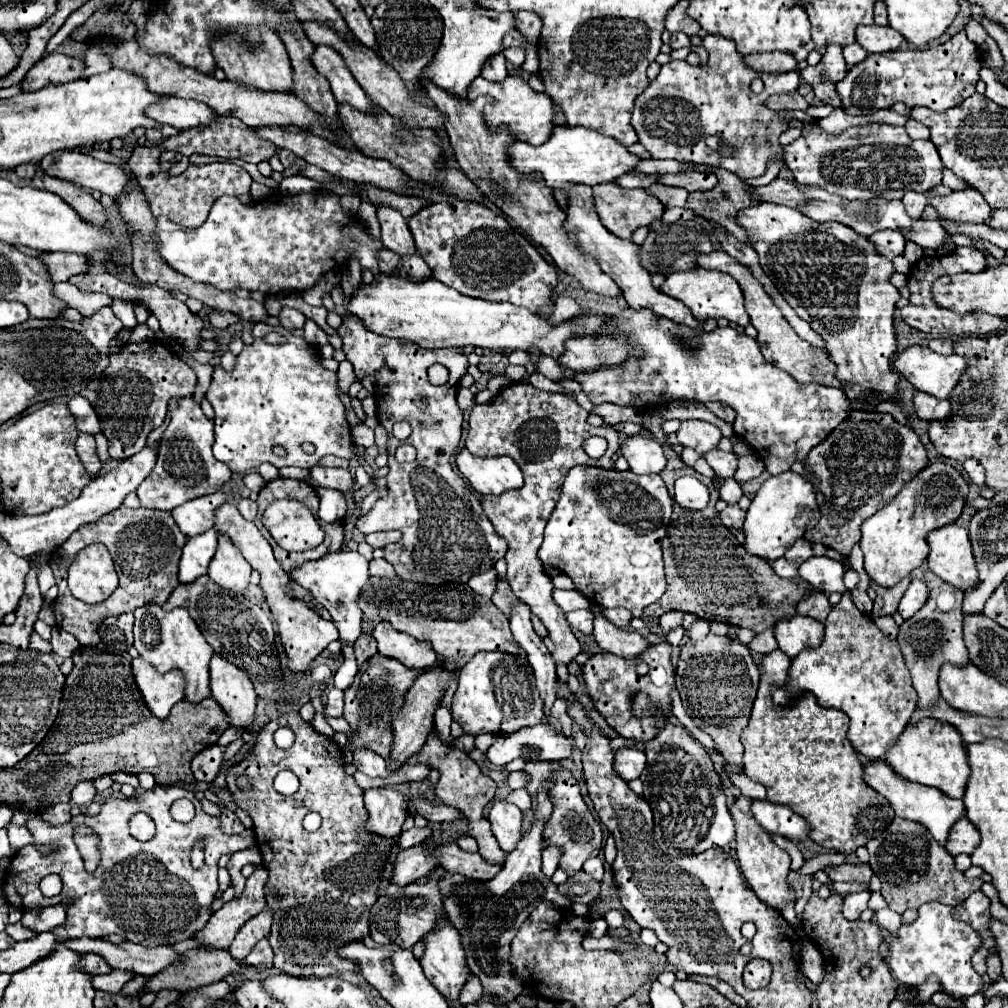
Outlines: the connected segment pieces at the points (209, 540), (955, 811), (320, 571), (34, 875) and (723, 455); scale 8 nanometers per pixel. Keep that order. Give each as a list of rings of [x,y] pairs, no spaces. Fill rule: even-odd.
[[[208,529],[206,533],[188,539],[178,565],[180,583],[194,583],[196,577],[206,575],[208,563],[216,553],[216,543],[216,529]]]
[[[882,759],[876,763],[872,763],[872,761],[864,763],[864,781],[868,787],[872,787],[874,791],[878,791],[882,797],[888,799],[890,807],[894,809],[894,813],[898,817],[922,823],[940,845],[946,843],[952,823],[956,823],[956,819],[960,819],[966,813],[964,803],[960,799],[958,801],[948,799],[942,791],[936,791],[932,787],[920,787],[920,783],[908,783],[906,779],[896,777],[896,771],[892,771],[892,767],[888,767],[888,763]]]
[[[338,551],[328,553],[316,561],[308,561],[300,567],[296,567],[292,573],[292,581],[308,589],[318,603],[322,603],[330,615],[332,621],[336,621],[336,629],[340,633],[340,641],[346,645],[354,645],[360,637],[362,627],[362,611],[358,609],[356,601],[362,589],[368,585],[368,559],[362,557],[358,551]]]
[[[154,785],[132,799],[106,801],[102,811],[92,817],[78,815],[64,825],[50,825],[42,817],[34,817],[26,827],[38,843],[52,841],[58,843],[60,849],[50,855],[40,855],[34,845],[26,845],[14,853],[2,877],[2,891],[8,903],[20,911],[64,903],[68,911],[66,923],[58,927],[60,937],[106,937],[118,933],[144,947],[192,939],[212,915],[210,903],[218,891],[218,859],[256,845],[254,831],[248,829],[240,835],[224,835],[220,831],[220,819],[206,815],[192,791],[164,785]],[[180,797],[190,799],[196,807],[196,815],[190,823],[176,823],[170,815],[170,805]],[[138,811],[146,811],[156,823],[156,835],[146,843],[128,833],[128,821]],[[80,823],[86,823],[100,835],[102,861],[94,873],[84,869],[84,861],[72,839],[72,831]],[[202,835],[206,835],[206,857],[204,865],[194,869],[190,865],[190,849]],[[50,873],[62,877],[62,893],[56,897],[44,897],[40,891],[40,881]]]
[[[716,449],[716,451],[710,451],[710,455],[704,455],[704,459],[714,469],[716,477],[734,477],[738,467],[738,457],[734,453]]]

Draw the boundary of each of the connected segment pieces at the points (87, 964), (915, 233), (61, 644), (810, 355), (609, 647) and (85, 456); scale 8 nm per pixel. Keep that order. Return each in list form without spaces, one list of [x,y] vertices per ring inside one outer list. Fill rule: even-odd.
[[[84,955],[80,959],[80,969],[86,975],[104,975],[104,973],[112,971],[112,967],[108,967],[108,963],[104,963],[104,959],[100,959],[100,955]]]
[[[924,219],[912,223],[912,231],[904,231],[902,235],[906,237],[906,241],[912,241],[924,249],[938,249],[944,245],[944,239],[948,237],[940,223]]]
[[[52,627],[50,643],[52,643],[52,651],[58,653],[60,657],[70,657],[80,647],[80,643],[72,635],[68,635],[66,631],[62,631],[58,627]]]
[[[720,249],[712,251],[712,255],[700,255],[700,259],[696,259],[696,265],[702,267],[702,269],[716,269],[716,271],[728,273],[738,281],[738,285],[740,285],[740,289],[744,293],[746,313],[750,317],[750,323],[758,331],[756,341],[758,341],[758,345],[762,349],[764,359],[768,359],[768,363],[772,363],[774,367],[786,371],[788,375],[792,375],[800,383],[822,383],[822,385],[840,387],[840,381],[836,379],[836,365],[828,359],[826,351],[820,351],[818,347],[812,347],[810,343],[800,339],[792,327],[788,327],[788,321],[784,319],[780,309],[772,303],[772,297],[766,295],[766,291],[754,279],[754,275],[752,275],[752,271],[748,271],[748,267],[744,267],[740,261],[732,259],[728,253],[720,251]]]
[[[602,611],[594,613],[594,639],[602,651],[614,653],[624,659],[638,657],[644,649],[648,649],[646,637],[634,633],[632,629],[618,629],[604,617]]]
[[[80,433],[78,439],[76,439],[76,451],[78,451],[78,457],[80,457],[80,461],[84,463],[86,471],[88,471],[92,477],[96,477],[98,471],[102,469],[102,461],[98,459],[94,437],[88,435],[88,433]]]

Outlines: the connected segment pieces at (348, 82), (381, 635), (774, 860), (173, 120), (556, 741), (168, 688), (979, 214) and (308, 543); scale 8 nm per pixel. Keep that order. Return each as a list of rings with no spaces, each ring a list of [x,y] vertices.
[[[316,47],[312,53],[312,63],[316,63],[320,75],[328,79],[338,103],[350,103],[358,111],[366,111],[368,107],[372,107],[372,101],[356,83],[338,51],[334,51],[332,47]]]
[[[382,621],[374,629],[372,637],[378,643],[380,655],[386,655],[390,659],[398,659],[406,667],[424,669],[424,667],[436,665],[436,655],[434,655],[432,647],[428,647],[428,643],[416,641],[410,635],[406,637],[404,633],[392,629],[392,625],[388,625],[386,621]]]
[[[740,795],[738,801],[732,805],[730,813],[736,823],[736,859],[738,859],[738,865],[744,873],[746,881],[750,883],[752,891],[756,893],[756,897],[760,897],[762,903],[766,903],[768,907],[772,907],[776,911],[784,911],[784,907],[792,899],[792,895],[790,895],[792,887],[788,883],[790,855],[784,849],[780,849],[778,845],[774,845],[770,835],[760,827],[760,823],[756,823],[756,819],[750,811],[750,797]]]
[[[164,97],[160,103],[152,103],[152,107],[148,107],[148,115],[150,119],[168,123],[180,131],[208,125],[216,117],[216,113],[212,113],[212,109],[204,103],[180,97]]]
[[[542,723],[536,727],[520,729],[512,735],[500,735],[488,749],[486,757],[492,765],[504,767],[516,757],[534,761],[564,761],[572,755],[572,741],[558,733],[552,725]]]
[[[136,657],[132,659],[132,673],[144,703],[158,719],[166,719],[170,709],[184,699],[184,675],[180,671],[174,669],[160,675],[142,657]]]
[[[966,187],[964,191],[952,191],[946,197],[930,197],[928,205],[940,211],[940,219],[952,219],[952,223],[984,223],[990,217],[990,207],[980,191]]]
[[[280,499],[270,503],[262,523],[286,551],[314,549],[324,541],[324,529],[300,501]]]

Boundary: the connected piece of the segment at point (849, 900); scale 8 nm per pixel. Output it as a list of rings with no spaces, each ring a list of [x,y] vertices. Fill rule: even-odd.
[[[868,891],[846,895],[844,897],[844,909],[842,909],[844,919],[848,919],[848,921],[860,919],[860,913],[868,907],[868,899],[870,899],[870,893]]]

